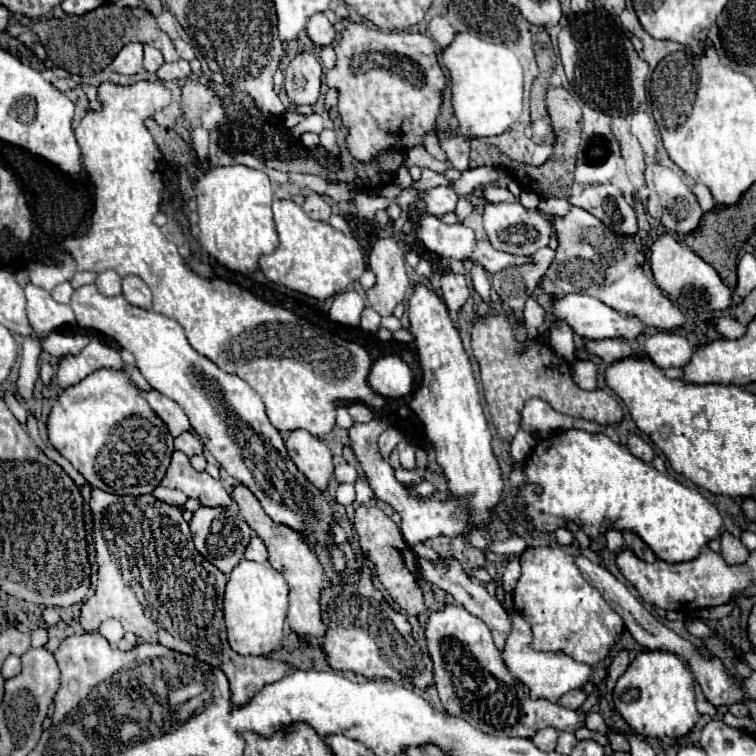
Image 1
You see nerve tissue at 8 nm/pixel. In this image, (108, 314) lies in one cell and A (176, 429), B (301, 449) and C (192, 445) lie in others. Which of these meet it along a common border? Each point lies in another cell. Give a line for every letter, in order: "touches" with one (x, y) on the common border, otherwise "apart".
A: touches (177, 404)
B: touches (298, 468)
C: touches (199, 437)

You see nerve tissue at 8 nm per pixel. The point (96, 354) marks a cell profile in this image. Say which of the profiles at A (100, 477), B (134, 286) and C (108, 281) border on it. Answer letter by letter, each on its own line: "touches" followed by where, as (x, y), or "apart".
A: touches (91, 373)
B: apart
C: apart

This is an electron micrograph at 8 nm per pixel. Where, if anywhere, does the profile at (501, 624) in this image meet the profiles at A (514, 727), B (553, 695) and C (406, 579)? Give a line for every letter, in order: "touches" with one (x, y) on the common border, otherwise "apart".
A: touches (483, 622)
B: touches (509, 631)
C: touches (417, 569)

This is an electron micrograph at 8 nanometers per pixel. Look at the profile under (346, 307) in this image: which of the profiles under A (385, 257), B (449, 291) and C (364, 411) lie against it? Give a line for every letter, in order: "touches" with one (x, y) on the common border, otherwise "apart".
A: touches (365, 299)
B: apart
C: apart

